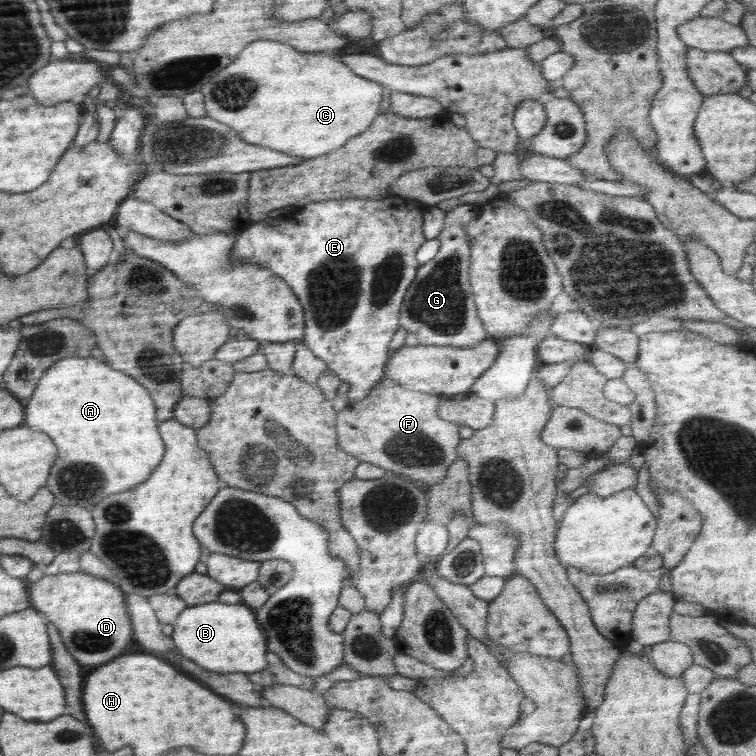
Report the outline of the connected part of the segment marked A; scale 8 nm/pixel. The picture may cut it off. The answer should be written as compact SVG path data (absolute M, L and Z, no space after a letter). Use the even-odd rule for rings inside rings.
M94 357L62 358L52 364L38 380L24 409L24 424L48 434L58 446L58 458L45 484L58 505L81 506L91 511L102 498L132 490L146 482L165 452L158 432L160 422L156 418L155 402L148 390L131 376Z

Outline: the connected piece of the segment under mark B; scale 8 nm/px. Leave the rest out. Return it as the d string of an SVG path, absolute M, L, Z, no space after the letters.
M220 601L202 603L189 606L178 614L173 622L171 639L178 646L178 650L196 662L198 666L214 672L260 672L268 666L266 662L267 639L260 630L254 609L248 605L224 604Z

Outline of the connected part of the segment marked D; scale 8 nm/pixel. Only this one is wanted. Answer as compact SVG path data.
M80 570L58 576L44 575L38 582L28 584L28 596L31 606L42 613L45 620L56 625L66 650L70 652L70 656L74 656L74 660L78 660L78 664L88 664L88 666L106 664L116 656L120 656L128 644L135 642L125 594L116 585L116 581L101 579Z

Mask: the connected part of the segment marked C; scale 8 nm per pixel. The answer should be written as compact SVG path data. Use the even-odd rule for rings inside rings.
M258 40L200 90L206 116L232 127L250 144L305 160L329 154L374 122L385 91L338 60L338 56L301 52L282 42Z

